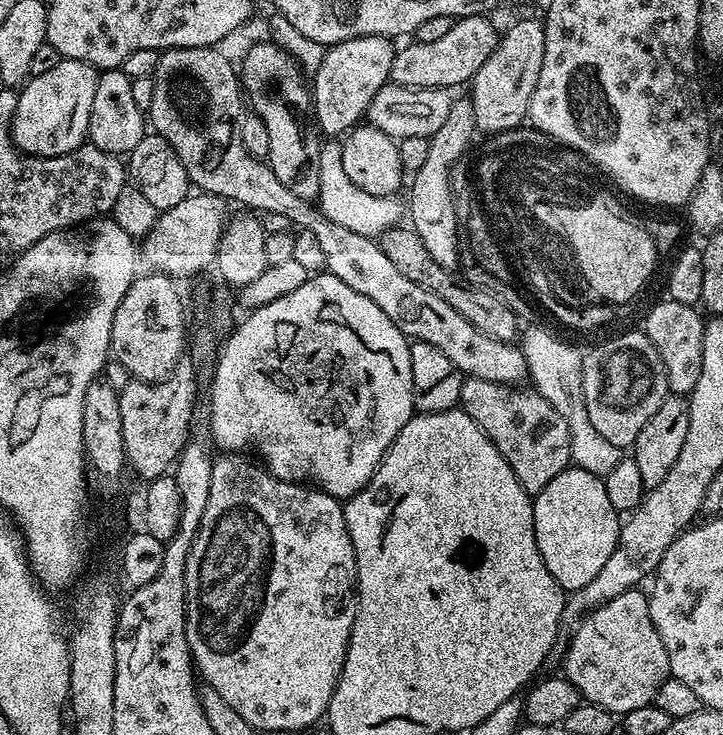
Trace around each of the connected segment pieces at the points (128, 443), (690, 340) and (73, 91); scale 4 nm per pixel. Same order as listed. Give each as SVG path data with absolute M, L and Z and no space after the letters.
M177 364L167 378L155 384L134 378L126 390L119 392L124 458L127 467L141 476L141 481L165 475L189 442L188 431L192 428L192 415L196 412L196 376L192 373L193 365L189 364Z
M664 298L648 312L642 331L654 342L658 354L662 358L662 366L666 366L666 382L672 394L691 394L698 382L698 374L702 374L702 338L704 337L705 317L691 304L683 304L671 298Z
M60 59L58 66L46 74L32 76L19 89L18 106L12 119L12 142L30 156L65 156L85 143L90 122L90 106L94 103L94 86L98 86L98 70L93 64Z

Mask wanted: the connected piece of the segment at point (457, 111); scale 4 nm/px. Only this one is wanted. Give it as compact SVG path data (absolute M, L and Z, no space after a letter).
M453 99L450 106L450 118L442 122L442 130L430 137L429 152L422 170L411 173L412 201L406 204L406 216L410 226L422 238L422 246L426 246L430 258L438 262L438 266L455 269L460 260L460 244L462 248L462 232L456 229L456 200L452 197L452 164L460 160L460 155L468 148L468 139L477 131L471 99Z

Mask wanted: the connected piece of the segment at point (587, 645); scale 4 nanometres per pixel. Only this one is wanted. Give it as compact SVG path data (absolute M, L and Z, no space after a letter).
M639 587L626 590L583 617L571 629L572 641L564 652L562 672L566 679L580 691L581 697L587 703L602 706L614 714L638 710L638 706L653 703L658 694L658 686L670 679L666 646L662 646L662 638L658 638L658 630L654 630L647 595L640 591Z

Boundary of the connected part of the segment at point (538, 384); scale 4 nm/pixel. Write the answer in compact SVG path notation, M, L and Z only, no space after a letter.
M532 324L528 329L523 329L522 335L518 340L520 352L526 358L528 367L528 380L531 387L562 418L566 418L566 426L570 430L570 454L572 455L572 464L577 468L586 470L590 474L603 478L618 466L622 459L622 449L614 446L614 442L606 442L598 430L590 422L590 414L586 414L586 402L582 394L582 366L584 358L581 349L576 349L574 345L567 344L560 336L555 336L548 328L539 328Z

